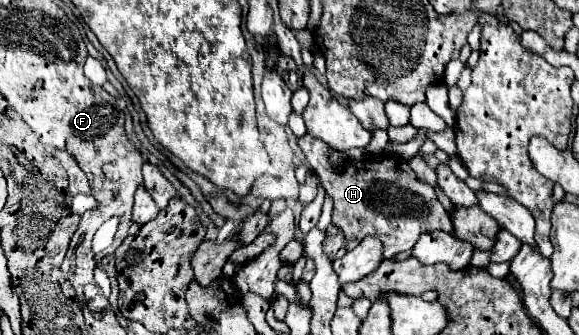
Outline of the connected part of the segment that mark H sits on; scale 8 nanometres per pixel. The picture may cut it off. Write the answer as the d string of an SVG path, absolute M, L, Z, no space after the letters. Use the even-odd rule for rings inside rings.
M305 134L297 144L303 150L309 168L317 174L327 196L333 200L333 224L343 230L347 250L355 248L365 236L377 236L383 242L383 258L393 258L399 252L411 250L423 232L453 230L445 208L435 198L433 186L417 180L413 170L409 170L407 160L399 156L375 158L369 164L345 160L341 170L337 170L329 160L331 150L325 142Z

